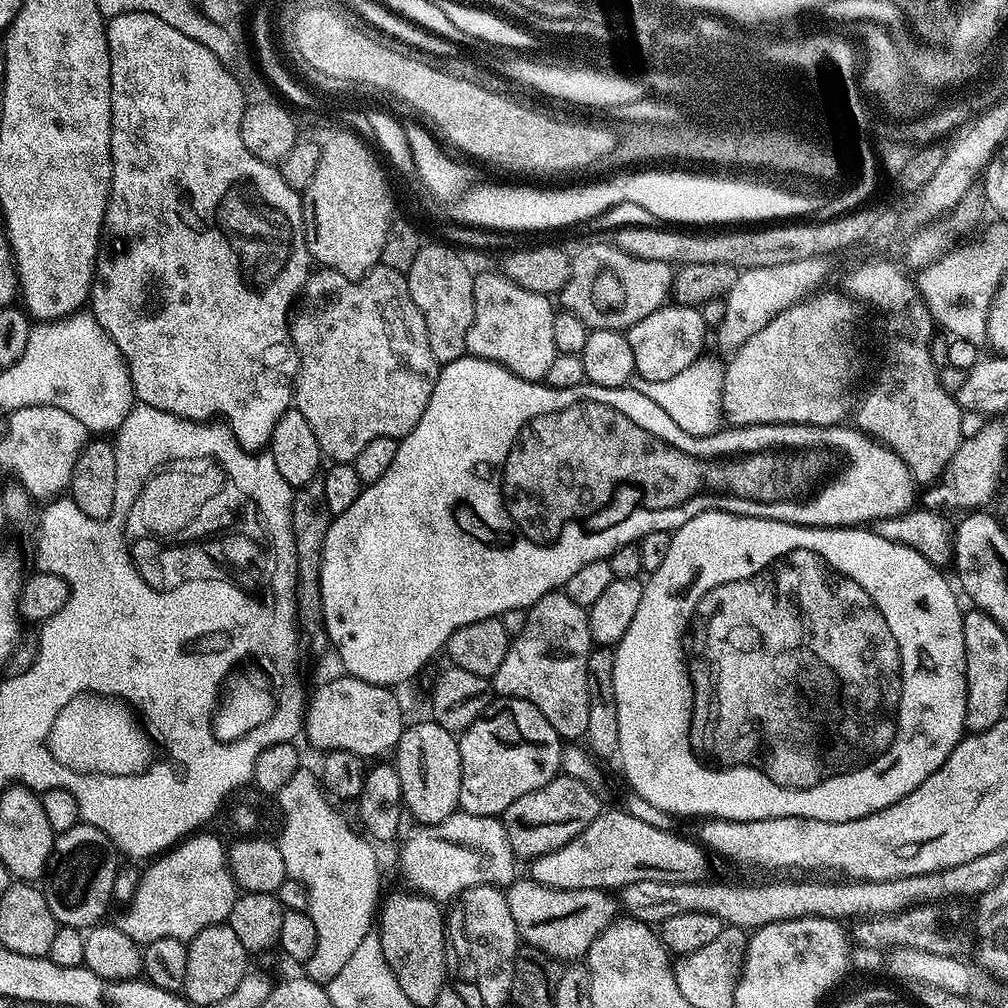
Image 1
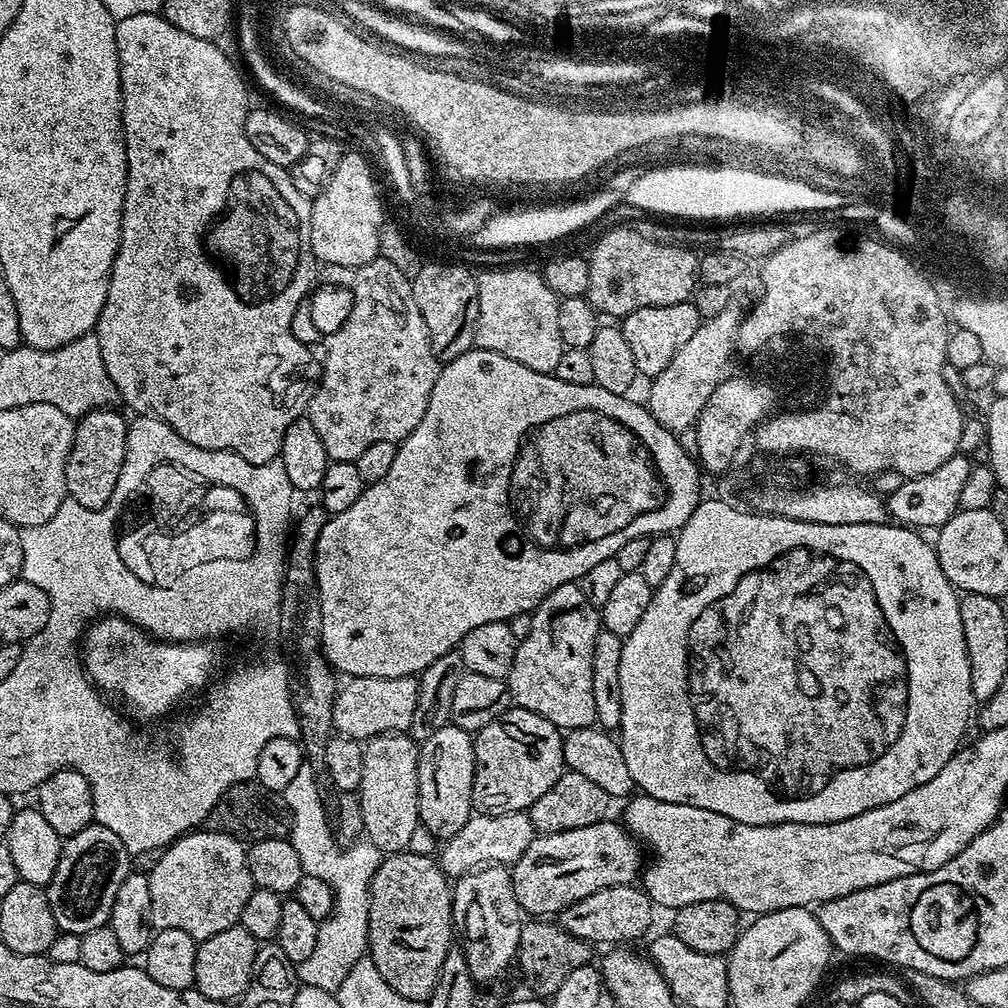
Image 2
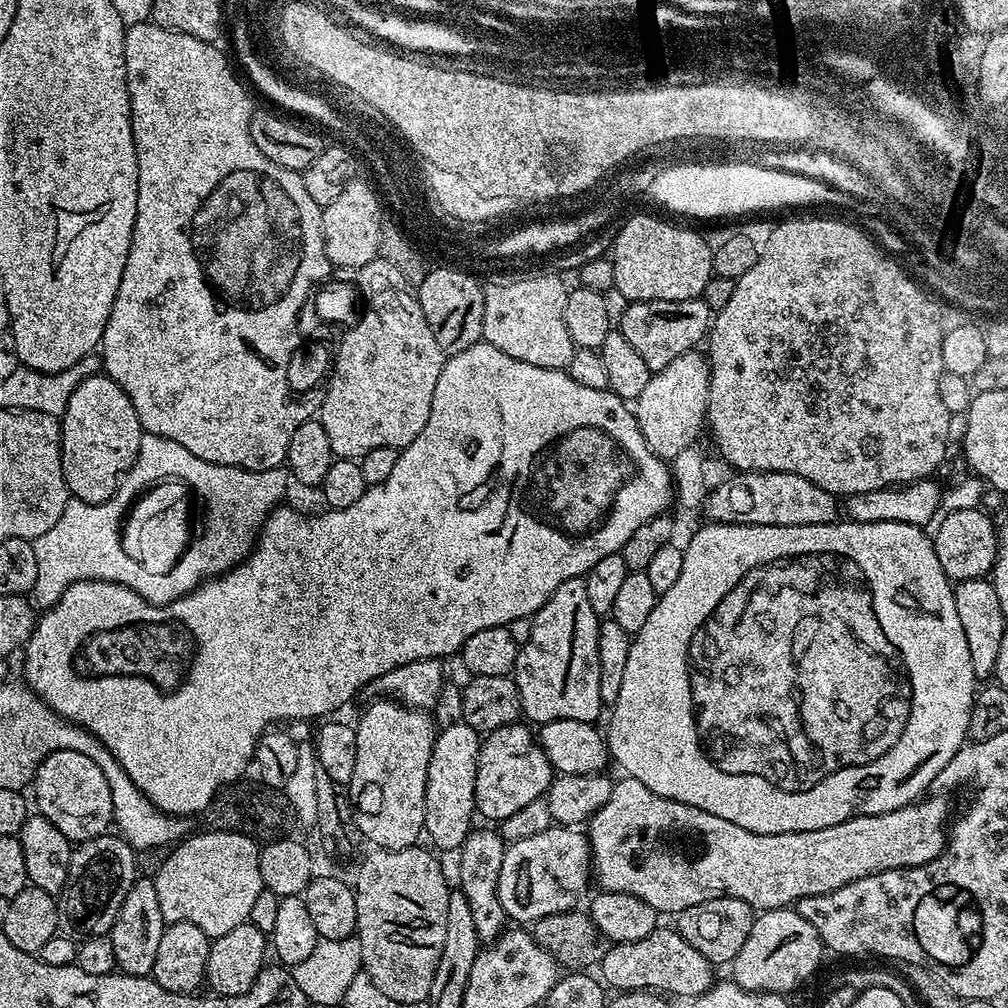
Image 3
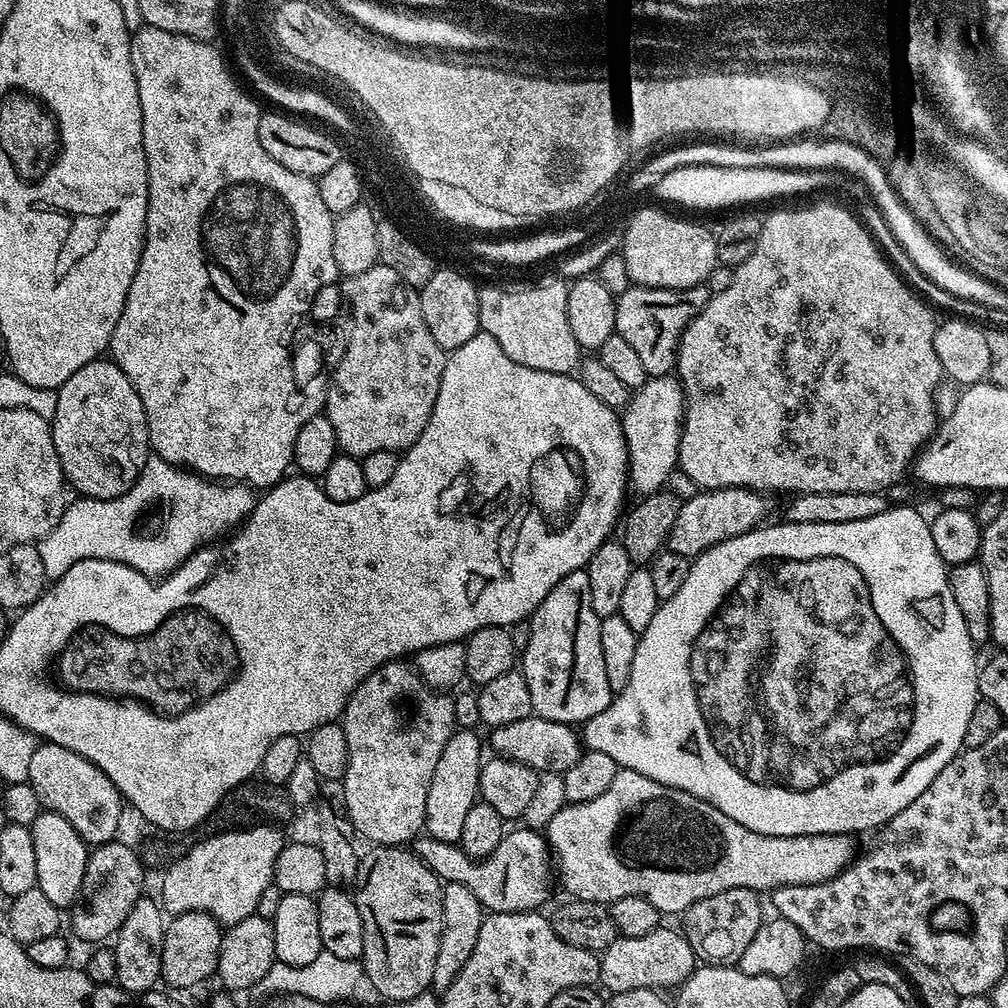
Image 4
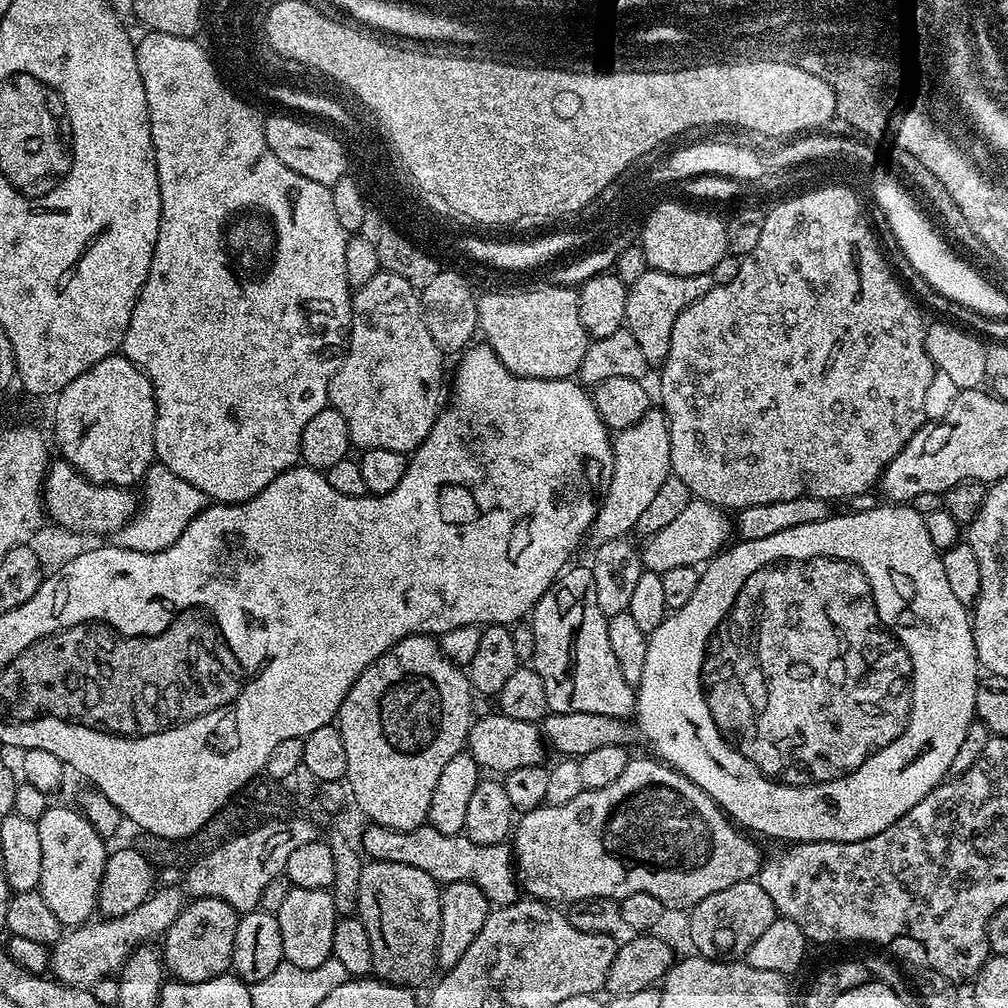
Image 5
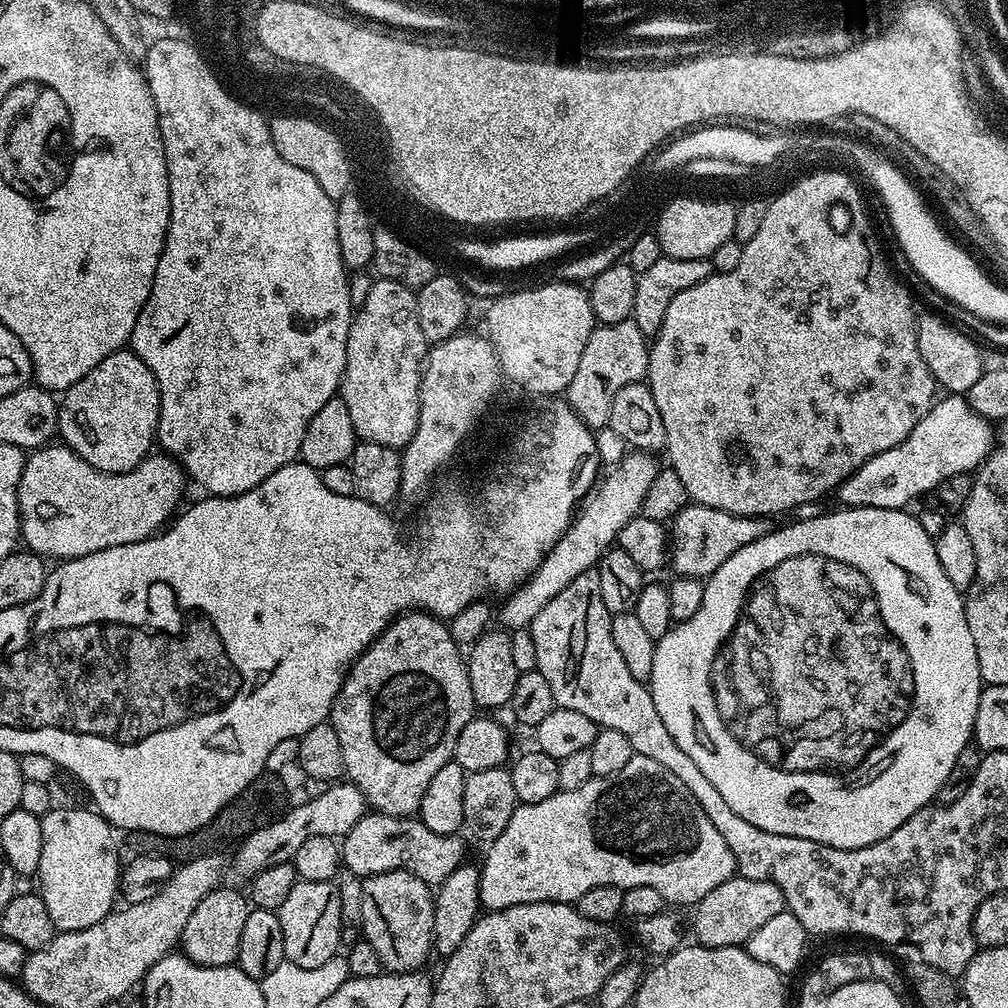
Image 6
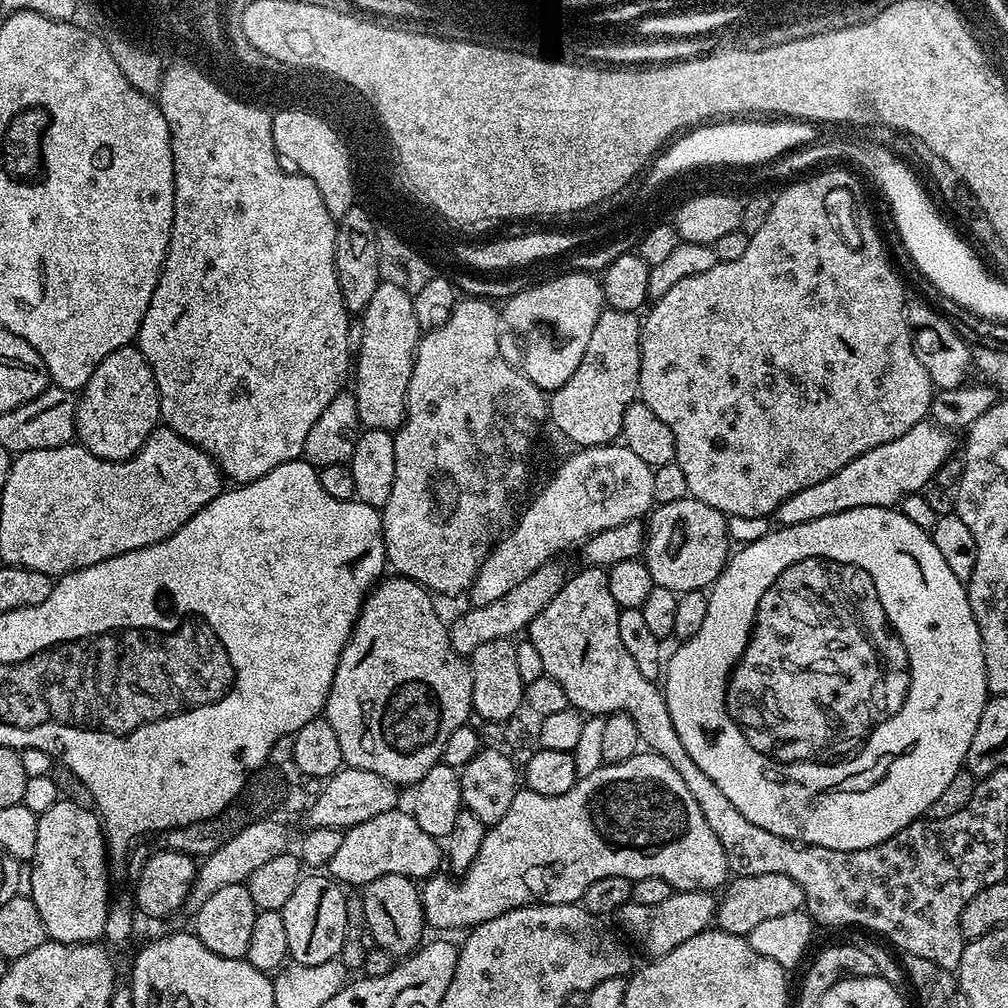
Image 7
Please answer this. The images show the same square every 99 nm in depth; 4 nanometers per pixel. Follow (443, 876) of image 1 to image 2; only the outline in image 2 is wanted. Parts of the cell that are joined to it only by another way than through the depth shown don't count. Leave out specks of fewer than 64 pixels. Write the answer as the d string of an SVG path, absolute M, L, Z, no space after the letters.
M508 812L504 816L473 814L466 826L458 830L458 834L439 845L438 863L449 878L465 876L490 864L511 866L518 862L518 858L522 858L522 854L526 854L526 846L530 846L533 838L532 819L527 812Z

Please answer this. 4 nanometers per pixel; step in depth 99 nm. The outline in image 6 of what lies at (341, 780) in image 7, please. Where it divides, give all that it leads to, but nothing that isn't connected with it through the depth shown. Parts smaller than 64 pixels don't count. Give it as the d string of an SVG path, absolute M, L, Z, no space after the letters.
M332 782L326 794L309 800L304 806L289 807L274 823L241 840L235 849L236 872L240 876L251 878L275 864L287 864L294 854L298 854L298 846L302 846L306 838L342 838L365 815L366 801L362 790L358 790L358 786L351 782Z

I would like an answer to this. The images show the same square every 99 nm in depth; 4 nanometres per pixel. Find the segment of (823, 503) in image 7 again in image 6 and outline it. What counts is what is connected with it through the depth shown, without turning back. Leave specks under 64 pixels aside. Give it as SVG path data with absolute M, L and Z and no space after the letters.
M945 395L937 399L926 418L922 418L922 422L918 422L918 426L914 426L898 446L882 450L882 454L858 466L850 478L842 481L834 493L835 499L840 499L839 503L845 508L907 509L911 500L927 492L935 493L946 478L954 478L954 474L963 472L975 473L981 462L992 453L993 443L993 425L983 420L963 395Z

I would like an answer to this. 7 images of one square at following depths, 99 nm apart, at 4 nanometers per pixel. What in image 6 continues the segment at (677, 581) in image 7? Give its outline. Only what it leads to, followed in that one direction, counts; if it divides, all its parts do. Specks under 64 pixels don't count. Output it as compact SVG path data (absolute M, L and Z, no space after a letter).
M695 502L683 508L670 524L670 568L676 576L699 576L707 578L742 546L758 542L767 532L773 531L771 519L762 516L739 516L726 510L714 510Z

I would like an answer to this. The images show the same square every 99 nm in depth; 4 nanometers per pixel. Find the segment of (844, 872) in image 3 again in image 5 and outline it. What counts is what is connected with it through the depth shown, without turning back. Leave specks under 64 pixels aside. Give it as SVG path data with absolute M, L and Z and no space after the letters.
M629 759L626 770L622 770L622 775L614 782L610 782L610 786L586 788L578 794L578 798L573 798L562 806L544 804L523 813L519 817L514 828L514 840L516 836L516 844L514 843L516 878L519 887L523 891L525 888L528 891L525 893L531 899L551 902L553 905L560 906L563 904L570 905L575 900L585 900L586 898L610 898L611 900L622 901L630 894L654 894L654 898L658 898L658 902L662 902L665 909L684 908L683 910L690 910L695 904L702 902L702 898L707 898L717 890L726 890L726 886L734 886L734 882L746 882L755 877L756 873L760 871L762 855L760 856L759 850L756 849L755 842L747 840L747 838L752 838L745 835L701 788L694 786L694 782L690 782L681 772L676 772L659 759L651 759Z

